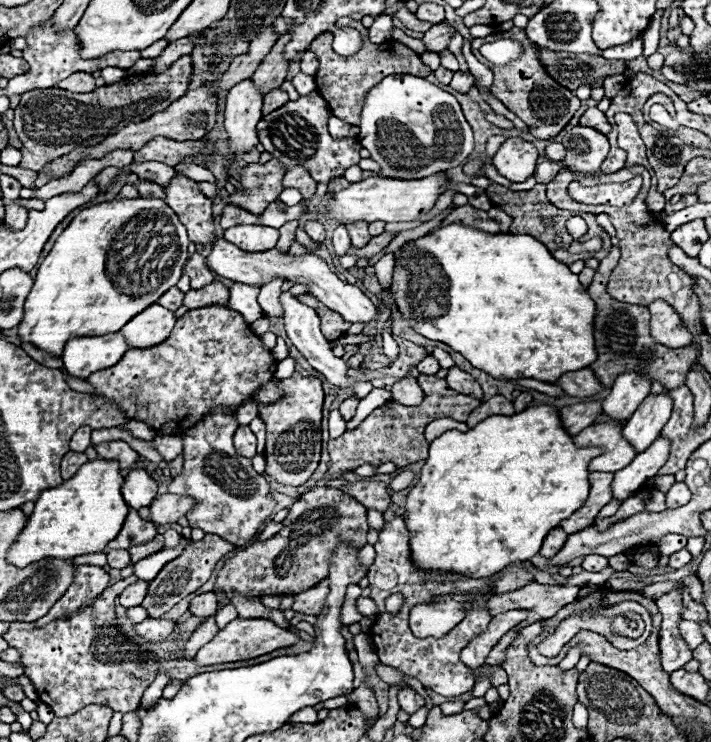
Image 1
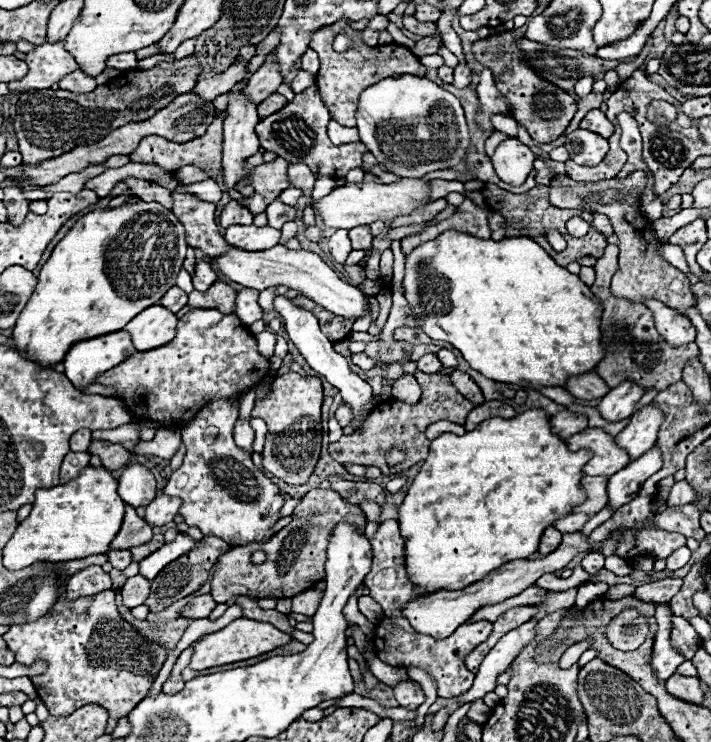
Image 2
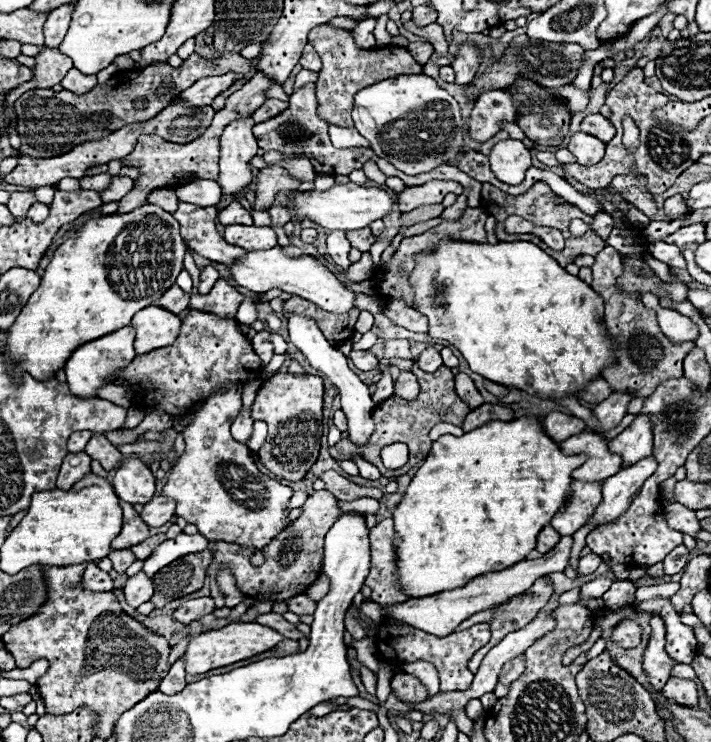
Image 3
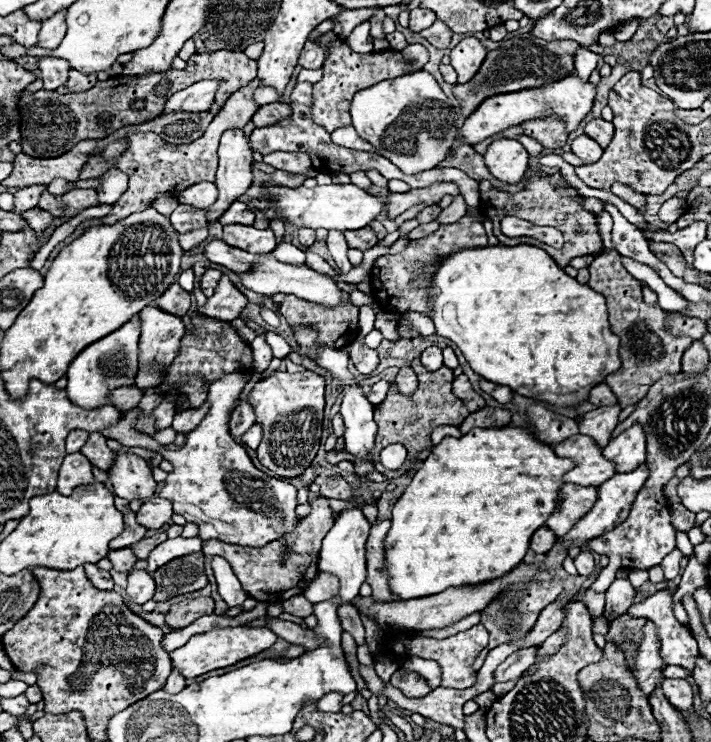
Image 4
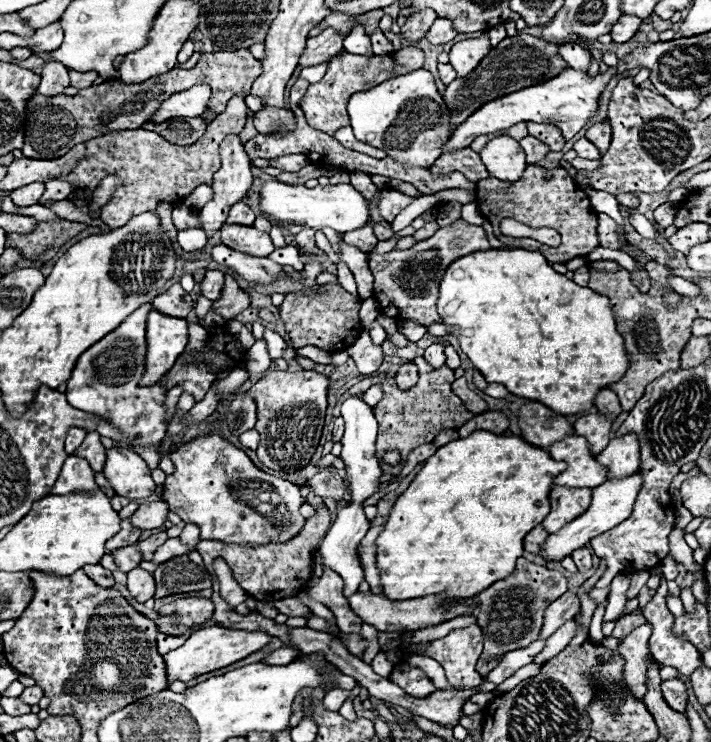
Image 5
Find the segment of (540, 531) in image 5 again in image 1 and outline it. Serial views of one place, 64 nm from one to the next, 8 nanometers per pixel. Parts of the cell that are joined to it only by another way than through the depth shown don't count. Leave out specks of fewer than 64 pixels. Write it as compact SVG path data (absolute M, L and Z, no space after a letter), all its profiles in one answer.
M554 528L552 532L548 532L548 536L546 536L544 544L542 544L540 554L542 554L544 558L552 558L552 556L556 556L556 552L560 552L560 548L564 546L566 538L568 538L566 532L560 532L560 528Z

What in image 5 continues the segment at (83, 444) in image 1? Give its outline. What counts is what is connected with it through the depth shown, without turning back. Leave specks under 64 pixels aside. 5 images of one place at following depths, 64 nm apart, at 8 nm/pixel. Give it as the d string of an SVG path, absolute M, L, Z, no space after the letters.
M70 428L68 436L66 436L66 454L72 454L82 444L84 436L86 436L86 430L82 430L82 428Z

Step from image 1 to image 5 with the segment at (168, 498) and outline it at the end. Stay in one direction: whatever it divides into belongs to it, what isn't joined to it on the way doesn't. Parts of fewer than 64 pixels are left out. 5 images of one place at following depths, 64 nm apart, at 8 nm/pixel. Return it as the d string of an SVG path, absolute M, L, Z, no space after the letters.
M152 500L152 502L144 502L138 506L138 510L130 516L132 524L140 530L152 530L152 528L160 528L166 518L168 518L168 504L164 504L164 500Z

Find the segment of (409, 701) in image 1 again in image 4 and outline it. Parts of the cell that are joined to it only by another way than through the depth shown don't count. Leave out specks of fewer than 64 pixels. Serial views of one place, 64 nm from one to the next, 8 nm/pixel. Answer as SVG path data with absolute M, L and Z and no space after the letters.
M400 668L392 674L390 684L400 688L404 692L404 696L408 696L408 698L424 698L424 696L428 696L428 692L432 692L430 686L426 684L426 680L422 680L416 672L408 672L404 668Z

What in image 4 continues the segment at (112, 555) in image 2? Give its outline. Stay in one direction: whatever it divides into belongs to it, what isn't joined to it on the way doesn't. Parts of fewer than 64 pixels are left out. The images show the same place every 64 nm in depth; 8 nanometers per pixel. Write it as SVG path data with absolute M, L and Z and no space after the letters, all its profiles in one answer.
M120 548L120 552L108 552L108 558L118 572L128 572L138 560L130 548Z

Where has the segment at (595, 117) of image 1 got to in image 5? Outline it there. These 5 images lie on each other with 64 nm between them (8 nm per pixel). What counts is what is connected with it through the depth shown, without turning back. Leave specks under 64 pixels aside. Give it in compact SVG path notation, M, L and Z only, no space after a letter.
M596 122L594 126L590 126L586 130L586 138L592 140L600 148L600 152L604 154L608 150L608 144L610 144L610 138L612 138L612 128L606 122Z

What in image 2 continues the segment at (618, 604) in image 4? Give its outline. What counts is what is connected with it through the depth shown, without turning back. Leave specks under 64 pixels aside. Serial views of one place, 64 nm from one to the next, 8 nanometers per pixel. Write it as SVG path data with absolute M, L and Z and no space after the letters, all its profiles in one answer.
M614 584L610 586L610 590L604 594L604 598L610 598L610 600L618 600L618 598L624 598L624 596L630 596L634 594L634 586L630 584Z

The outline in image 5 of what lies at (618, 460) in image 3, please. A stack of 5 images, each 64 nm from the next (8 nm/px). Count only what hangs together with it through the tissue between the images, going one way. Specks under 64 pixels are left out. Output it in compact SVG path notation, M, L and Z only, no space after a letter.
M574 436L574 440L554 442L550 448L554 460L564 460L568 468L554 480L554 484L570 488L596 488L606 482L608 470L596 460L588 448L584 436Z

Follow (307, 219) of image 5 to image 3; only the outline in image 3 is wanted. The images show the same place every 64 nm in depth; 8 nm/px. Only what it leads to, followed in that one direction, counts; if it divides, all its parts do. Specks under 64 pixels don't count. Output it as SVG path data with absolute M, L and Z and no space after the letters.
M348 182L348 184L334 184L328 192L316 192L316 190L298 192L290 202L290 206L298 222L304 220L304 216L308 216L316 224L328 230L358 230L366 228L374 220L388 216L396 206L396 196L400 196L400 192L394 192L390 188L384 190L378 186L358 186Z

